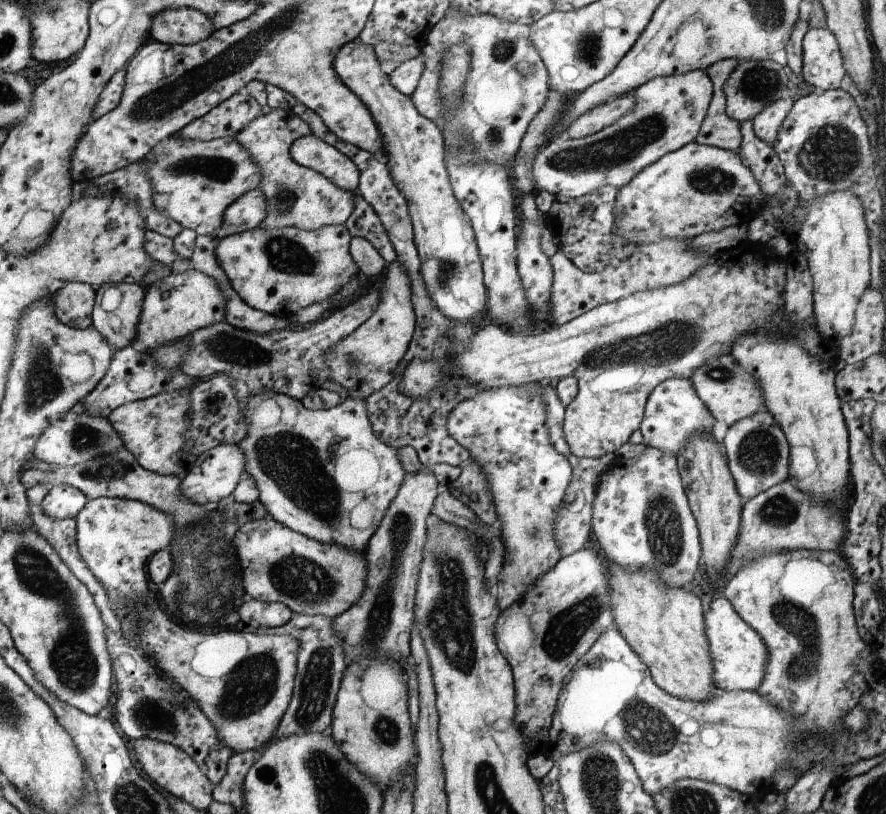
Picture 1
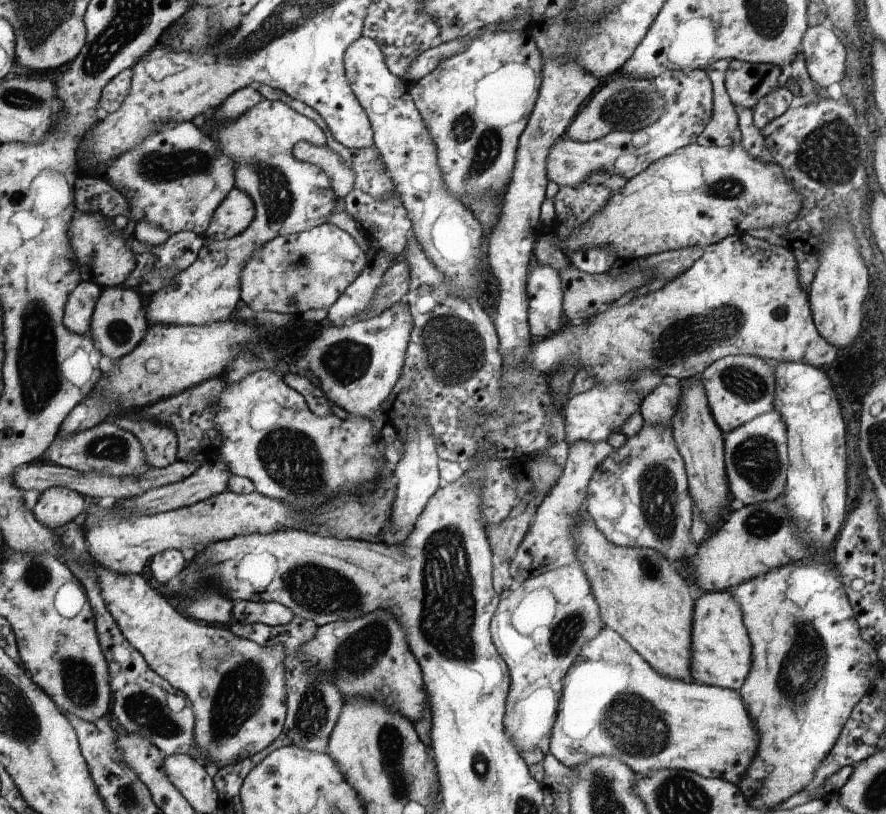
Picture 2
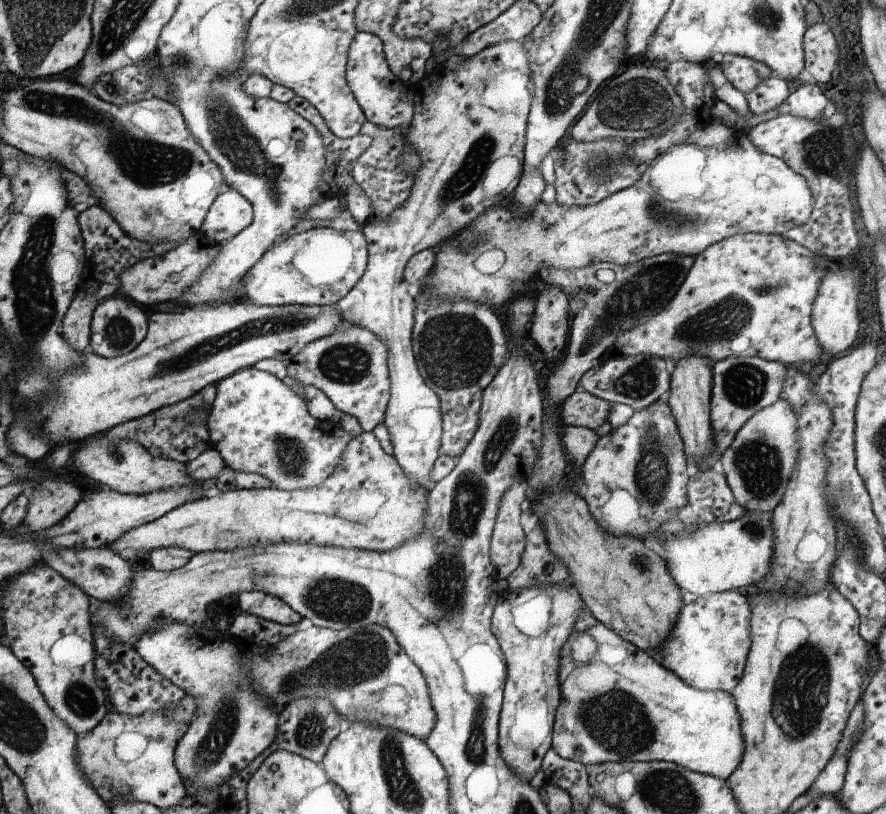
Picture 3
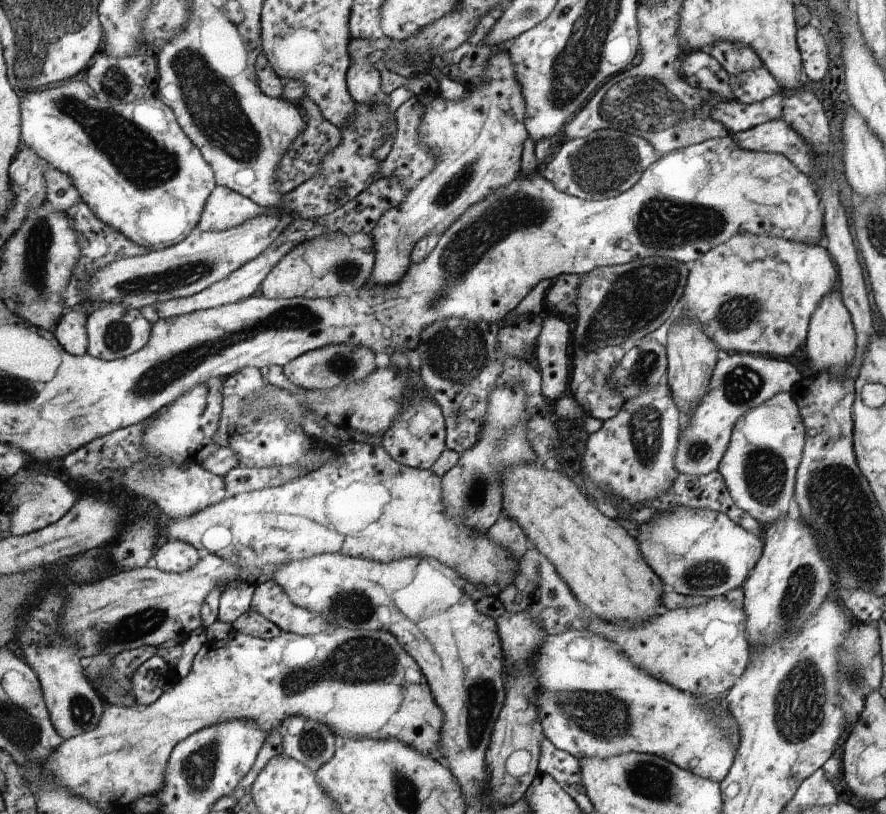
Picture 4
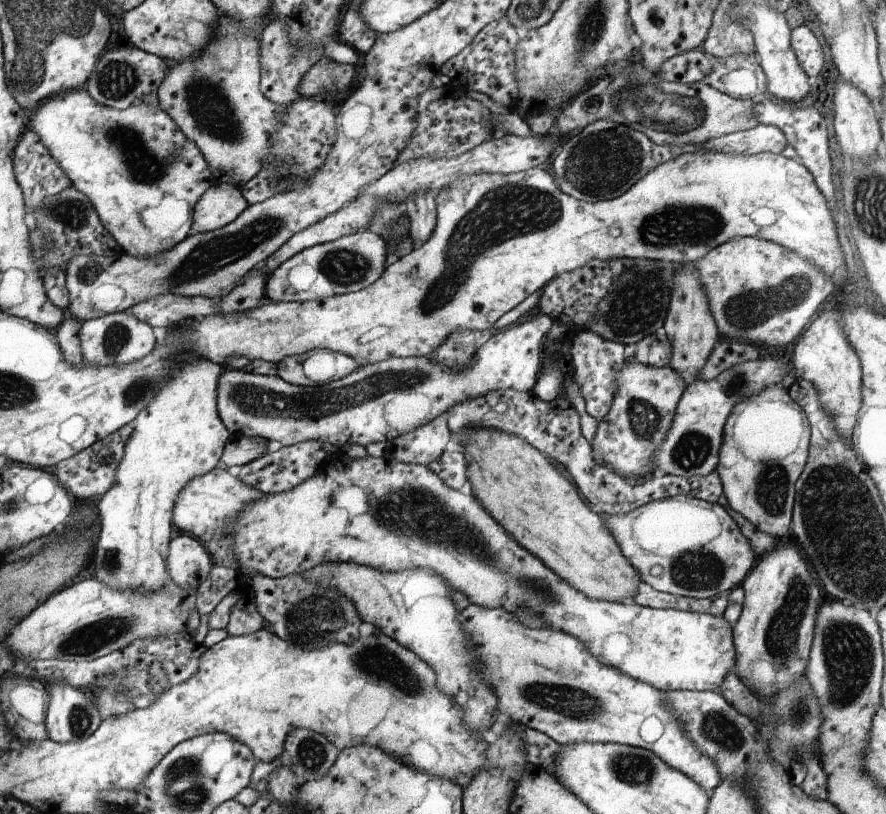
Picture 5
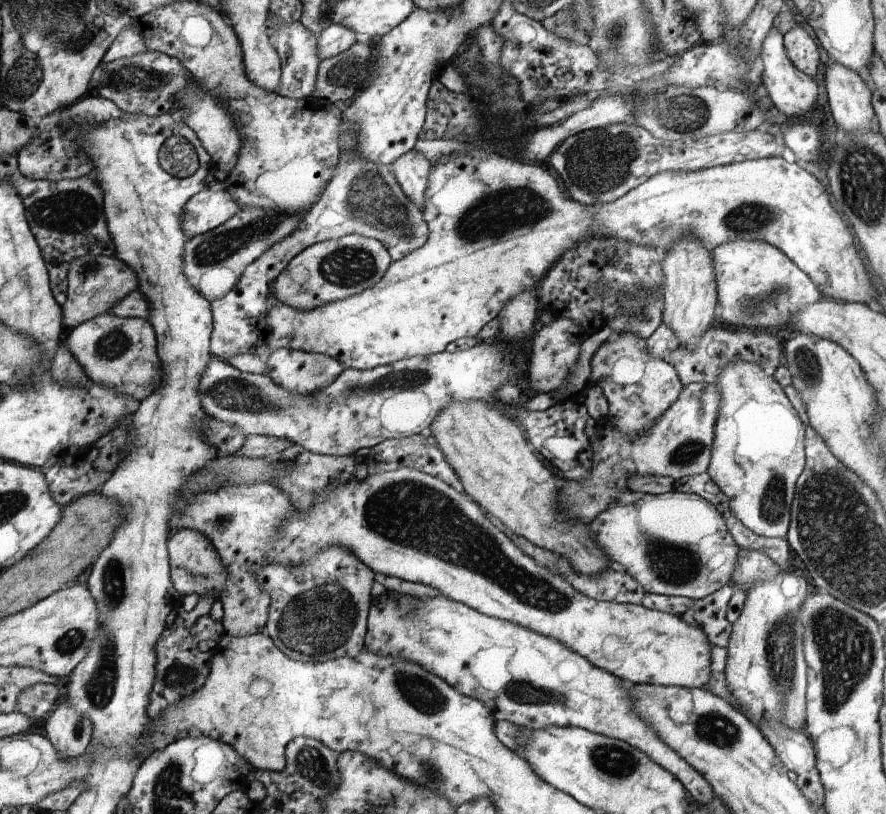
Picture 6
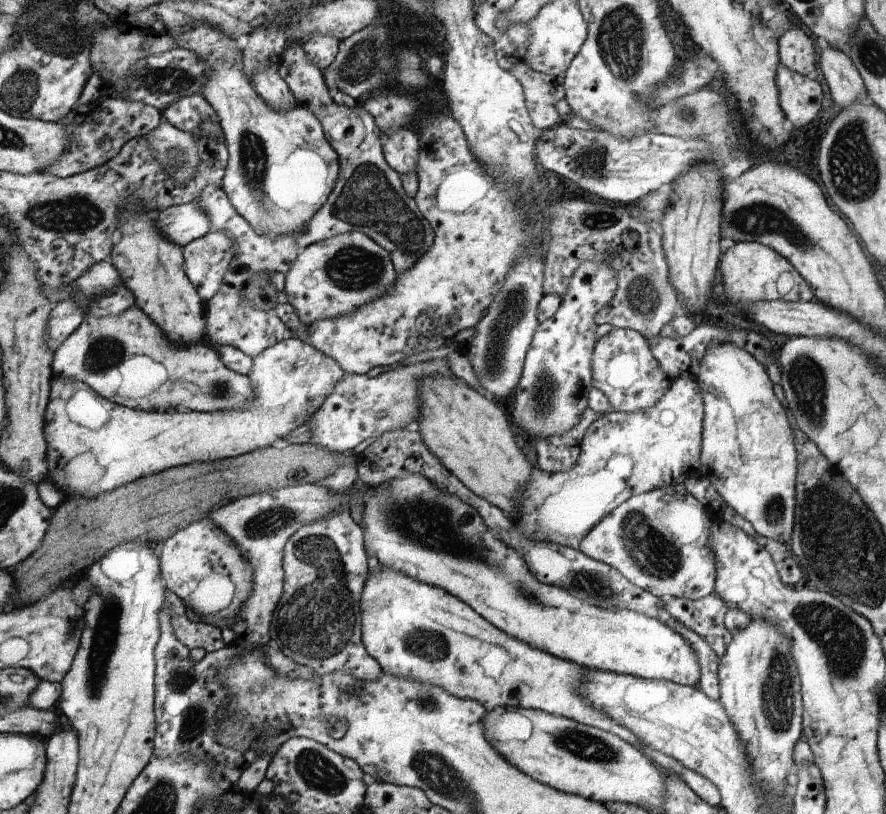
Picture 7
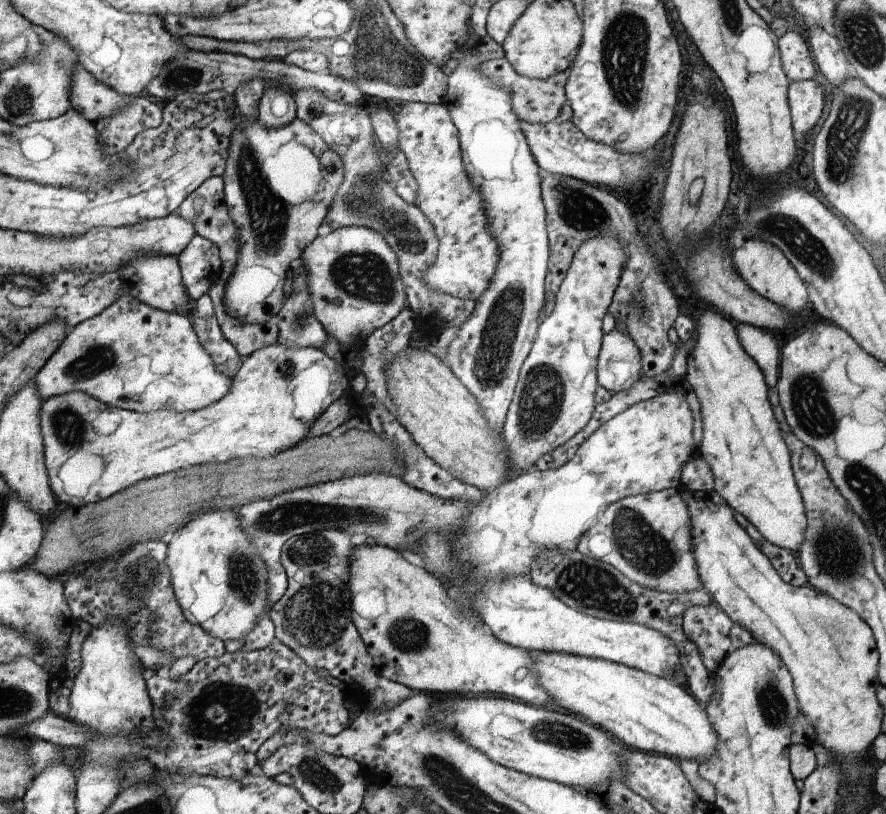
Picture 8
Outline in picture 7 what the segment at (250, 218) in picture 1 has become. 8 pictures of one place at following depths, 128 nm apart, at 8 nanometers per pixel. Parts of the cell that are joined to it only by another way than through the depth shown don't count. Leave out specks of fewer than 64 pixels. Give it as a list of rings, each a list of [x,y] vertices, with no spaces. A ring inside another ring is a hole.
[[[195,200],[151,212],[150,218],[156,220],[156,226],[166,237],[182,248],[210,233],[212,227],[206,210]]]

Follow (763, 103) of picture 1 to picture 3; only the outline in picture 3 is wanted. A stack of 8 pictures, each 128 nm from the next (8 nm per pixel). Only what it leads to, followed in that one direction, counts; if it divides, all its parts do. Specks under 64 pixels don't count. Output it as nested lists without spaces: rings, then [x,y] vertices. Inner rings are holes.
[[[718,55],[724,77],[742,93],[748,94],[764,80],[771,78],[772,70],[762,62],[739,55]]]

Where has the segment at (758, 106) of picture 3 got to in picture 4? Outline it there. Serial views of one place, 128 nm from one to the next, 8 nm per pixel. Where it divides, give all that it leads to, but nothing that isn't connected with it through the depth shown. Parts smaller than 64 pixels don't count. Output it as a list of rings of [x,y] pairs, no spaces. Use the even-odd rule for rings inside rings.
[[[763,66],[731,76],[731,88],[739,103],[752,105],[781,93],[777,79]]]

